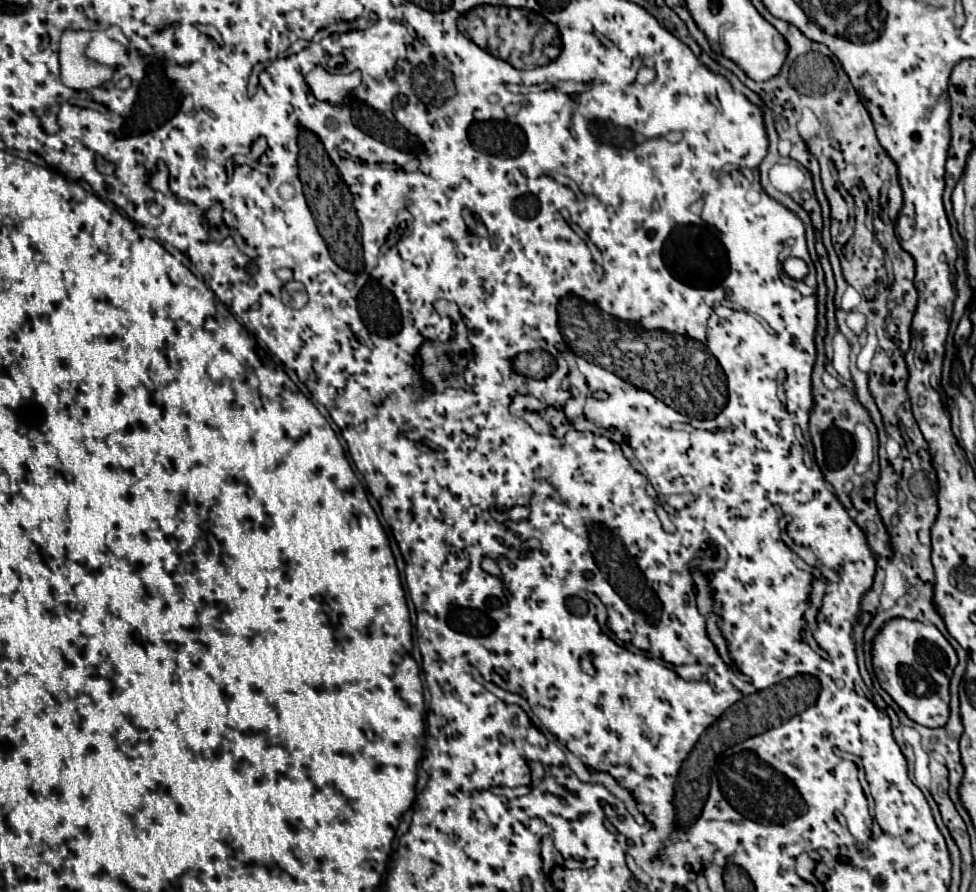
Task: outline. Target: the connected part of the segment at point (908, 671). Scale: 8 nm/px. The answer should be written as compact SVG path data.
M906 618L888 620L872 640L872 668L880 686L916 724L934 728L948 718L948 684L958 658L934 624Z

